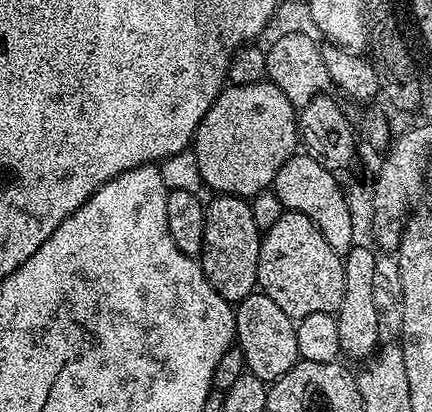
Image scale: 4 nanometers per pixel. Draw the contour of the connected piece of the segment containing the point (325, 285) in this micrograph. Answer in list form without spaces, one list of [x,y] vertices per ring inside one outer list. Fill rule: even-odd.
[[[285,210],[274,225],[270,225],[268,231],[263,232],[260,240],[260,256],[258,257],[258,277],[256,278],[259,290],[270,297],[282,308],[282,313],[289,315],[292,320],[298,321],[302,317],[310,317],[310,313],[326,313],[327,315],[339,312],[342,305],[342,293],[344,292],[344,260],[335,251],[330,249],[326,237],[306,217],[297,211]]]

